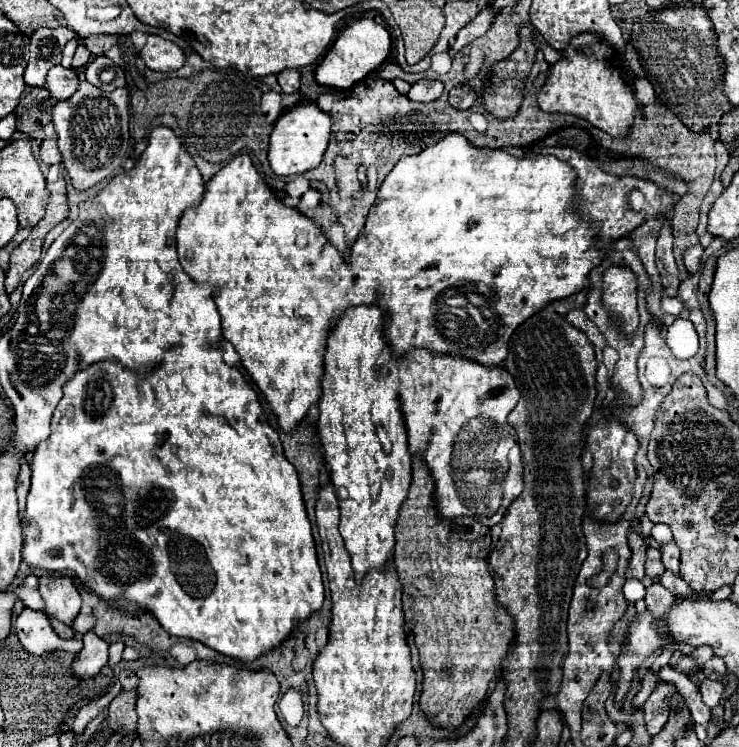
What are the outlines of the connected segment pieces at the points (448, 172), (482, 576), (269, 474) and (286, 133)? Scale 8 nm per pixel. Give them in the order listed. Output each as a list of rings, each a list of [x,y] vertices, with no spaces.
[[[450,133],[440,139],[440,143],[426,147],[418,155],[404,157],[396,163],[396,167],[386,175],[382,187],[378,189],[376,203],[372,205],[366,225],[360,233],[360,239],[352,245],[352,263],[346,263],[344,257],[332,247],[330,241],[326,241],[326,235],[314,221],[306,215],[302,215],[298,209],[286,207],[274,191],[266,185],[266,181],[258,175],[254,169],[254,163],[248,153],[236,155],[230,163],[226,163],[218,173],[212,175],[210,181],[204,185],[204,197],[200,201],[200,207],[188,207],[178,223],[176,229],[176,245],[178,245],[178,259],[184,267],[184,271],[194,279],[194,281],[206,281],[214,287],[214,301],[218,307],[218,313],[222,317],[222,335],[226,341],[234,345],[234,349],[240,355],[240,361],[244,369],[252,375],[254,383],[258,389],[266,395],[268,403],[276,411],[280,419],[280,427],[286,433],[292,433],[296,423],[308,413],[308,409],[318,403],[320,399],[320,381],[322,381],[322,357],[326,351],[326,335],[338,319],[338,315],[348,309],[348,305],[372,305],[378,303],[386,311],[386,337],[390,347],[394,349],[396,355],[406,353],[408,349],[414,347],[426,347],[430,351],[440,351],[444,355],[462,355],[468,359],[474,359],[484,365],[498,365],[504,361],[508,353],[508,339],[514,333],[514,329],[524,323],[530,317],[532,311],[540,311],[546,307],[546,303],[570,297],[578,291],[584,291],[590,287],[588,275],[594,267],[598,267],[608,253],[600,247],[596,247],[596,239],[600,233],[600,223],[586,223],[578,215],[578,205],[576,205],[576,171],[560,161],[554,155],[534,155],[534,157],[512,157],[504,153],[502,149],[494,151],[484,151],[482,159],[480,147],[474,147],[464,135],[460,133]]]
[[[420,455],[412,457],[412,483],[408,495],[400,507],[400,515],[394,527],[396,553],[394,563],[404,583],[404,613],[410,615],[414,641],[420,651],[420,665],[424,671],[424,689],[420,697],[420,709],[430,723],[446,729],[458,729],[462,721],[478,707],[488,691],[488,683],[496,677],[496,669],[502,669],[510,637],[514,637],[512,615],[496,603],[494,579],[488,567],[490,529],[472,517],[444,519],[438,513],[434,499],[434,479]]]
[[[196,345],[186,351],[182,351],[182,347],[172,347],[168,353],[170,359],[146,375],[136,375],[118,361],[100,361],[78,371],[64,383],[64,397],[52,415],[52,435],[34,451],[34,461],[30,465],[32,487],[28,493],[26,517],[22,517],[22,559],[44,571],[74,573],[106,601],[122,599],[140,605],[154,613],[160,625],[174,637],[200,641],[228,657],[252,661],[278,647],[298,623],[322,607],[324,587],[298,473],[284,457],[278,431],[268,423],[258,393],[246,383],[238,367],[224,361],[222,353],[222,345]]]
[[[302,103],[288,109],[274,125],[268,147],[268,161],[276,175],[290,177],[316,169],[324,157],[332,135],[332,117],[324,113],[316,103]]]

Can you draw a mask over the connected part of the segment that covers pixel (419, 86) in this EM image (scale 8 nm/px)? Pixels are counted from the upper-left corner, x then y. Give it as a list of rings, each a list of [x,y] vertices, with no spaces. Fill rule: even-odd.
[[[422,79],[418,83],[412,85],[412,89],[408,91],[408,97],[412,101],[422,101],[422,103],[428,103],[428,101],[436,101],[440,95],[442,95],[444,87],[440,81],[434,81],[434,79]]]

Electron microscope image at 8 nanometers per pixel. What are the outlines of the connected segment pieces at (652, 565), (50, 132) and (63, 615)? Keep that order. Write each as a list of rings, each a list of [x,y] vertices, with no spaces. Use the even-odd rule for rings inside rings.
[[[654,547],[648,549],[648,559],[646,559],[644,569],[646,569],[646,575],[652,577],[652,579],[660,577],[664,573],[664,565],[660,561],[660,551],[658,549],[654,549]]]
[[[48,123],[48,125],[44,127],[44,133],[46,133],[46,137],[44,137],[42,145],[40,145],[40,159],[42,159],[46,165],[60,163],[60,161],[62,161],[62,155],[60,155],[58,145],[56,145],[58,135],[56,135],[56,131],[54,131],[54,125]]]
[[[42,575],[40,577],[40,587],[38,587],[40,595],[46,601],[48,607],[48,617],[58,619],[66,625],[70,625],[74,621],[74,617],[80,611],[80,593],[74,587],[70,577],[62,577],[62,575]]]

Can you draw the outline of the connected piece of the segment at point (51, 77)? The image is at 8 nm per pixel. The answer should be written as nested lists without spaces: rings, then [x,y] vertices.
[[[54,65],[48,71],[46,87],[48,87],[52,97],[56,97],[58,101],[66,101],[66,99],[70,99],[76,93],[78,77],[76,77],[74,69],[66,69],[62,65]]]

